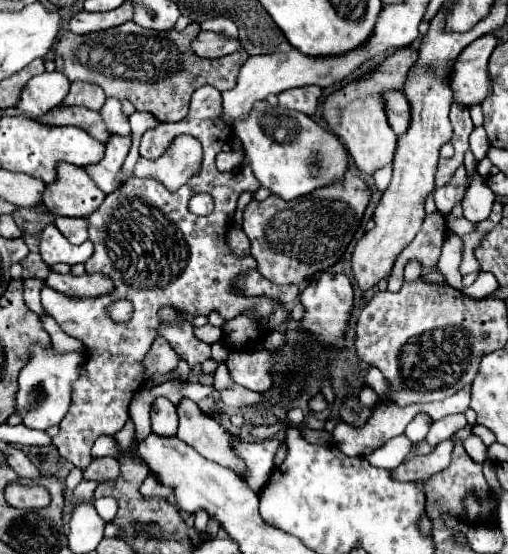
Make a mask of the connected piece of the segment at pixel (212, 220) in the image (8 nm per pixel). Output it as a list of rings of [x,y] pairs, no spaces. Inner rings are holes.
[[[204,85],[194,91],[190,113],[182,121],[158,121],[158,125],[148,129],[140,141],[140,155],[154,161],[176,135],[188,133],[200,137],[204,147],[200,191],[210,193],[216,203],[208,217],[196,217],[188,211],[188,199],[198,191],[192,187],[192,183],[186,183],[186,187],[180,187],[178,191],[168,191],[156,179],[128,179],[114,193],[106,195],[106,201],[90,215],[88,223],[94,253],[86,261],[86,271],[106,273],[110,279],[114,279],[114,293],[102,297],[66,297],[64,293],[48,287],[44,281],[40,295],[46,313],[56,319],[62,331],[80,339],[88,351],[86,375],[74,383],[74,401],[60,423],[60,435],[54,437],[54,447],[58,453],[80,469],[92,461],[90,449],[100,435],[118,433],[124,427],[128,419],[128,403],[142,385],[142,359],[157,336],[163,336],[180,355],[180,359],[188,361],[190,367],[210,359],[212,349],[194,335],[190,319],[182,323],[164,323],[156,315],[158,307],[176,305],[188,317],[218,311],[222,319],[232,319],[250,311],[252,307],[262,315],[270,313],[276,303],[270,297],[240,297],[230,291],[230,281],[234,281],[238,273],[256,267],[256,261],[252,257],[234,257],[226,245],[226,233],[232,225],[240,193],[245,189],[254,191],[261,185],[250,173],[248,165],[230,173],[216,169],[214,157],[230,139],[230,129],[222,125],[220,111],[220,91],[216,91],[212,85]],[[116,299],[128,299],[134,305],[130,321],[112,321],[108,305],[112,305]]]

